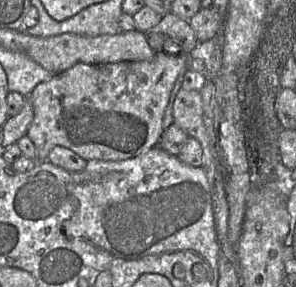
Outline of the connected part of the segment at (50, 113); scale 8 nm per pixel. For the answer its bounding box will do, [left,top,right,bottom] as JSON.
[26,51,190,161]

